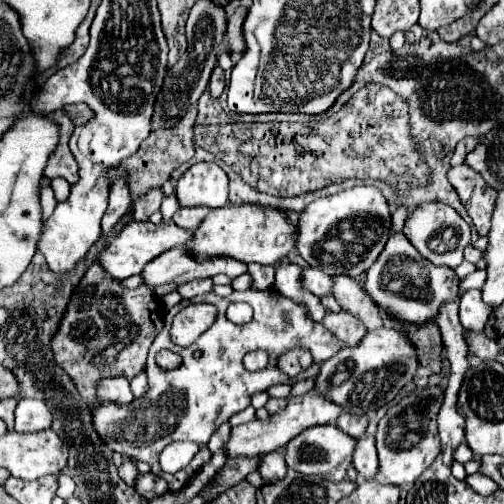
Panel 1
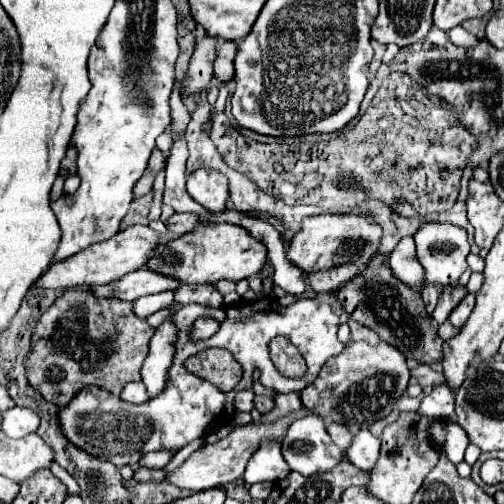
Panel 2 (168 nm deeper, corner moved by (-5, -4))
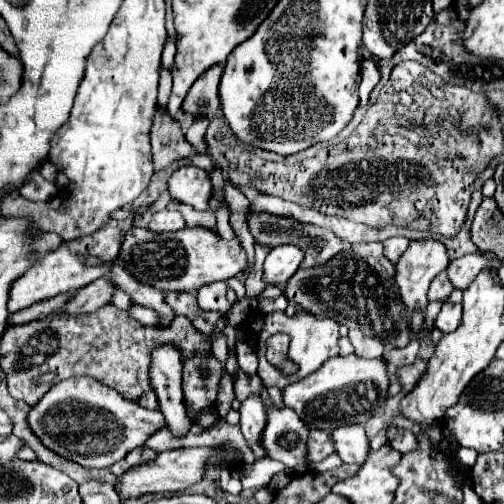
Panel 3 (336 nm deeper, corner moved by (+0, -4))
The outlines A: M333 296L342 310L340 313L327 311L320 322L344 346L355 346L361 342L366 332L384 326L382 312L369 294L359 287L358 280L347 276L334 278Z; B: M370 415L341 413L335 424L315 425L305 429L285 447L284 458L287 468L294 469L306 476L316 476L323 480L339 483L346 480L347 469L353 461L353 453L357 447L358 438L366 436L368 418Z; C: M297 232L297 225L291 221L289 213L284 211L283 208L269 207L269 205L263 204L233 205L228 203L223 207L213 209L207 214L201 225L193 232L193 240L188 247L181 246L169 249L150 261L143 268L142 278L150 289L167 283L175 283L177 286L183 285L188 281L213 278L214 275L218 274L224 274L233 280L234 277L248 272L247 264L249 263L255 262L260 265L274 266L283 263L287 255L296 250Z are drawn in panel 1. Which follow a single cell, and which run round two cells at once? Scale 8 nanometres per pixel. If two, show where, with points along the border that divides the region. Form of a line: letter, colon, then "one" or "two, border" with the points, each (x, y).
A: two, border (342, 310), (348, 311), (366, 331)
B: two, border (335, 424), (344, 432), (357, 438)
C: two, border (188, 247), (199, 259), (226, 255), (233, 256), (246, 264)

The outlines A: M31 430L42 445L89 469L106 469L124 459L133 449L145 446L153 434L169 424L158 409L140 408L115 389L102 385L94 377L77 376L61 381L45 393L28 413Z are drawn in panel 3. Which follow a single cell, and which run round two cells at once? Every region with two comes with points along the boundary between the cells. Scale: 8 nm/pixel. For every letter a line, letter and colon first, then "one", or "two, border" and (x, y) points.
A: one

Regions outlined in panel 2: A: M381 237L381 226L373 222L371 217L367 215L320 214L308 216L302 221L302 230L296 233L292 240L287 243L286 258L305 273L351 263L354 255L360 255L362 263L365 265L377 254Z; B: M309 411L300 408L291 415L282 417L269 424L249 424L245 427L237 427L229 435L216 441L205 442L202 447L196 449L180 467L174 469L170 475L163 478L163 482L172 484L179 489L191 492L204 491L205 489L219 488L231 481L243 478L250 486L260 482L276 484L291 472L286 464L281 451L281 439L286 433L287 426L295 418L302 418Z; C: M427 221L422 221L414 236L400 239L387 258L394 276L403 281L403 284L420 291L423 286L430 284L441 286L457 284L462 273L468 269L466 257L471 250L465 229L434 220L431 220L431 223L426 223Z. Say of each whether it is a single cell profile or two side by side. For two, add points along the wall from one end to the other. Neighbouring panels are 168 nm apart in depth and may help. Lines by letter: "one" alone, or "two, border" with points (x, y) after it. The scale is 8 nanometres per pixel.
A: one
B: two, border (280, 442), (277, 439), (264, 438), (248, 460), (243, 477)
C: two, border (413, 236), (414, 257), (422, 268), (423, 285)

